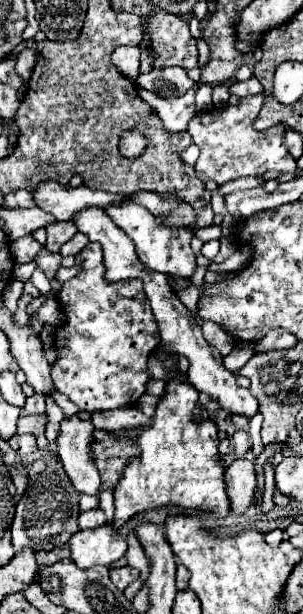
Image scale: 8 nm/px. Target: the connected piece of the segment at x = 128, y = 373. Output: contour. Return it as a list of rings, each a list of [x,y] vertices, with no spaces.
[[[89,242],[75,260],[83,270],[63,282],[59,292],[59,304],[67,316],[67,324],[59,328],[55,338],[57,362],[51,366],[53,384],[87,412],[137,404],[151,380],[147,360],[157,346],[157,322],[153,320],[143,284],[141,280],[125,280],[125,284],[105,280],[101,246],[97,242]]]

